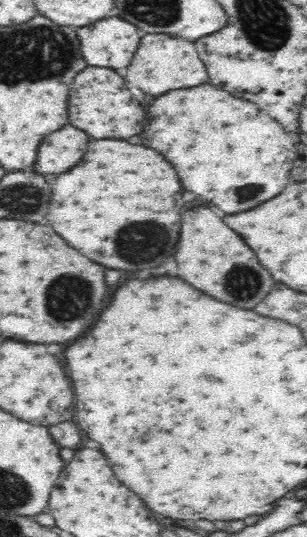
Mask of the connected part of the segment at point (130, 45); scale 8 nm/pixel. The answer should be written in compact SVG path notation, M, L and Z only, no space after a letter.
M104 18L78 32L88 64L116 70L130 64L142 38L132 22L120 18Z

